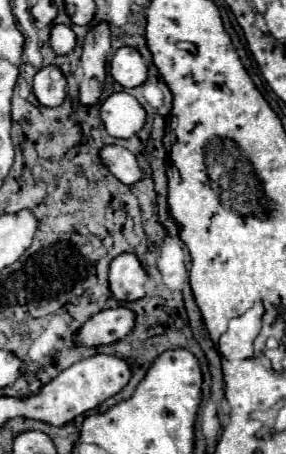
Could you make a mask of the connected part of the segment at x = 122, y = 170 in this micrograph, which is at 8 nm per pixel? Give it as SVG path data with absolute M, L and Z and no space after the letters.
M107 145L101 149L101 159L109 163L109 171L125 185L137 185L143 179L143 169L139 167L135 155L125 147Z

